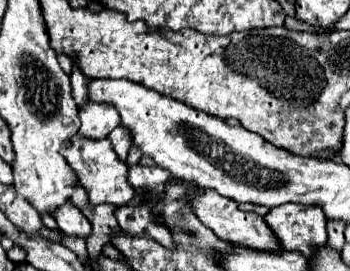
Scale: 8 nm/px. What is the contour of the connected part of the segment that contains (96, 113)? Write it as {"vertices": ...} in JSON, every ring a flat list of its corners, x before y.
{"vertices":[[87,102,87,106,79,110,79,118,79,134,91,140,101,140,119,126,117,110,113,110,113,106,97,106,95,102]]}

